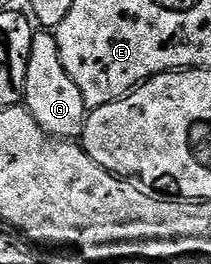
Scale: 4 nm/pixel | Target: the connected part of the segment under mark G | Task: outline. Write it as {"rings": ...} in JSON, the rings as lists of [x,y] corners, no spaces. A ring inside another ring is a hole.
{"rings":[[[35,33],[32,40],[32,56],[28,60],[28,84],[24,103],[30,115],[44,128],[44,132],[55,140],[81,139],[86,127],[88,113],[84,104],[84,96],[80,96],[80,88],[68,72],[64,72],[64,64],[60,64],[60,48],[56,44],[53,33]]]}

